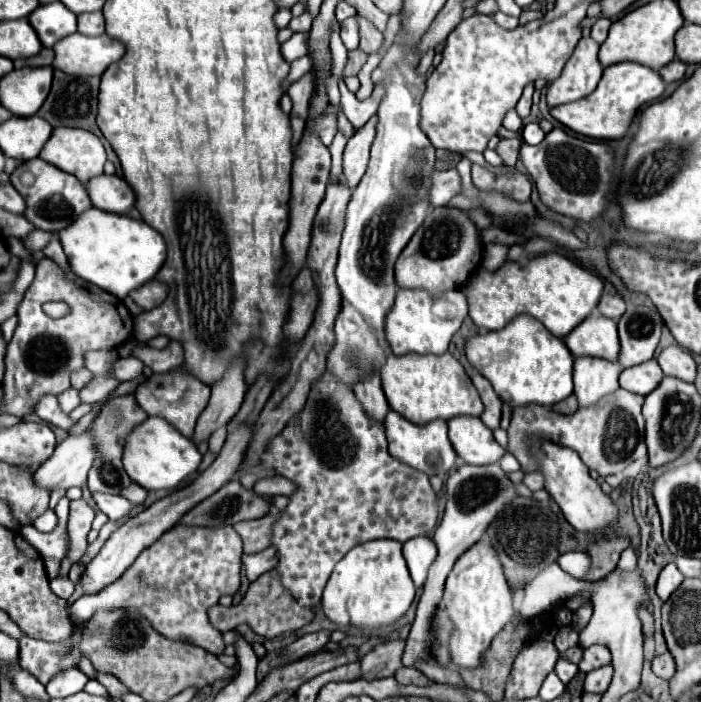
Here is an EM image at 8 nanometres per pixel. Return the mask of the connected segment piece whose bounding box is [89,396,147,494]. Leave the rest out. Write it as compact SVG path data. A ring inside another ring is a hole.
M117 396L111 398L99 412L99 416L95 418L93 426L89 428L93 432L93 436L101 442L101 460L97 460L93 464L93 468L89 470L89 490L95 492L103 492L103 494L121 494L121 490L125 490L131 484L131 478L127 476L125 468L123 468L123 450L125 450L125 440L131 434L131 430L139 424L143 424L147 420L147 414L137 406L135 396Z

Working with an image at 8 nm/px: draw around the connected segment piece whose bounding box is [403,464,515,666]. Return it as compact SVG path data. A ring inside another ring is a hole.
M465 464L449 476L449 480L447 480L447 508L445 508L443 520L437 526L435 536L433 536L433 540L439 548L439 556L435 558L435 562L429 568L429 578L423 586L423 594L417 604L417 616L411 626L411 634L407 638L405 652L403 652L405 666L413 666L413 662L419 658L429 660L429 618L433 616L433 610L437 608L437 602L441 600L445 578L449 576L457 558L463 552L467 552L475 542L479 542L479 538L485 532L485 526L489 526L489 522L493 522L493 518L497 516L497 510L501 510L501 506L505 506L505 502L509 502L509 498L515 498L513 484L507 480L507 476L499 464L493 464L493 466Z

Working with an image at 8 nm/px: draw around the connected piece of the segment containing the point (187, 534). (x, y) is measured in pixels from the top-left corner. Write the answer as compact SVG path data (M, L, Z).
M175 526L145 548L121 580L101 590L101 594L81 596L71 604L69 612L87 622L97 610L133 608L165 638L197 644L219 656L225 644L221 632L209 624L207 610L215 606L221 596L239 590L241 554L241 538L233 526L197 530L191 526Z

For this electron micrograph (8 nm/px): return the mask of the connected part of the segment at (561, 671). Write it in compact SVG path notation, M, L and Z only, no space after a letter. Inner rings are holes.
M559 658L557 666L555 666L555 672L557 672L557 676L559 676L559 680L561 680L563 684L569 684L569 682L575 678L575 674L579 672L579 668L577 668L577 664Z

